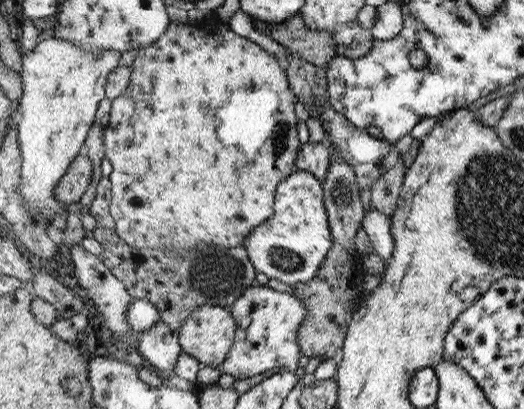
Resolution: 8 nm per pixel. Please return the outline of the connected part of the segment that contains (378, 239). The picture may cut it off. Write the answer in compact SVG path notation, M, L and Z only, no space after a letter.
M370 207L370 210L364 213L361 225L370 238L373 253L387 262L394 250L391 217L380 213L374 207Z

